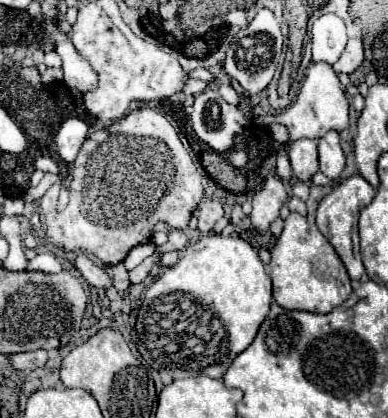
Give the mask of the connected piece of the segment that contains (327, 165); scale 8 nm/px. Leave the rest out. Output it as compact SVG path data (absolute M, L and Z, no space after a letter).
M330 130L322 138L318 138L318 152L320 152L320 170L332 180L338 178L346 162L336 130Z

